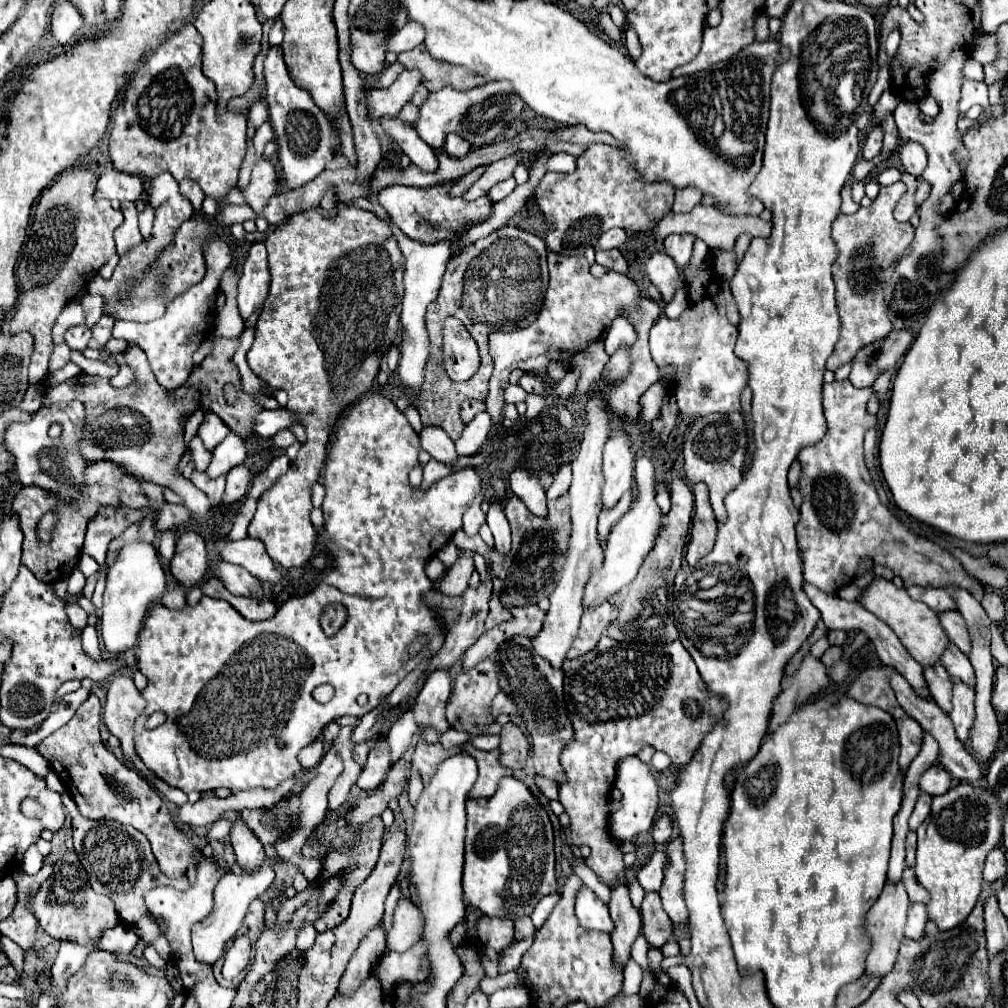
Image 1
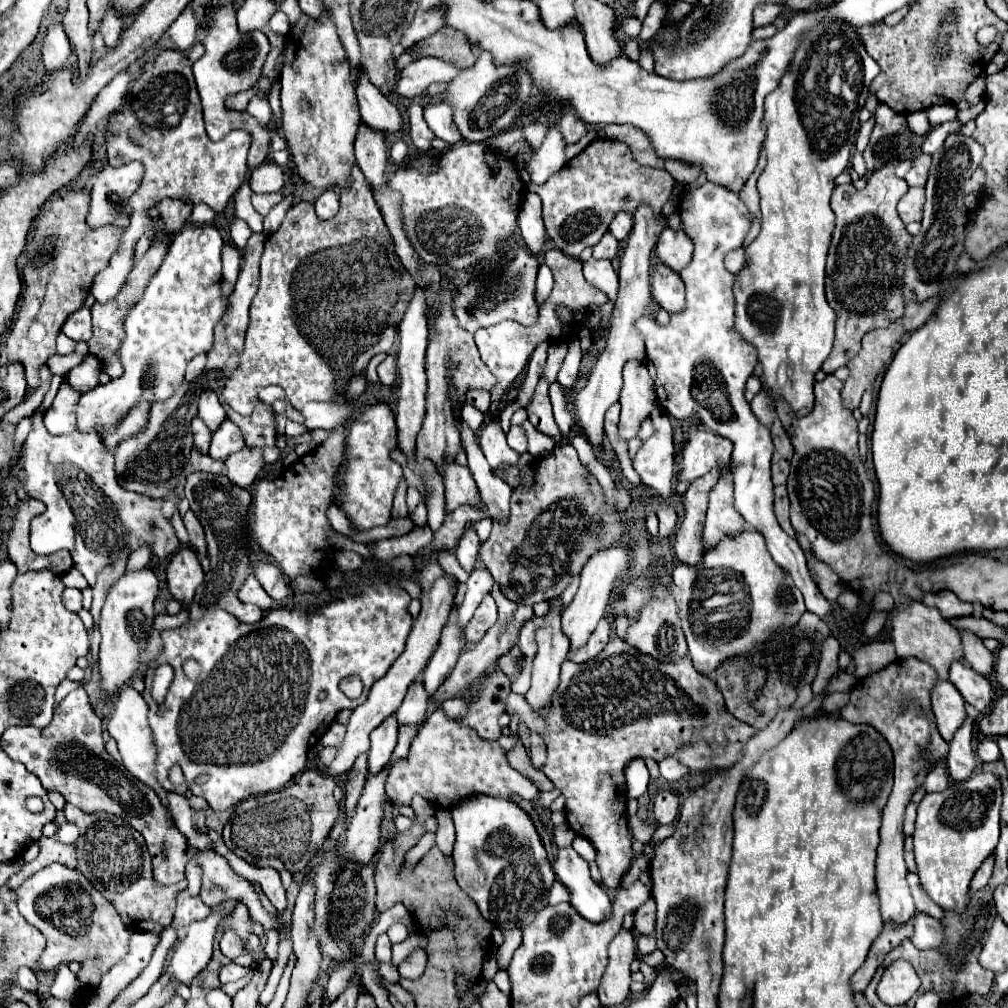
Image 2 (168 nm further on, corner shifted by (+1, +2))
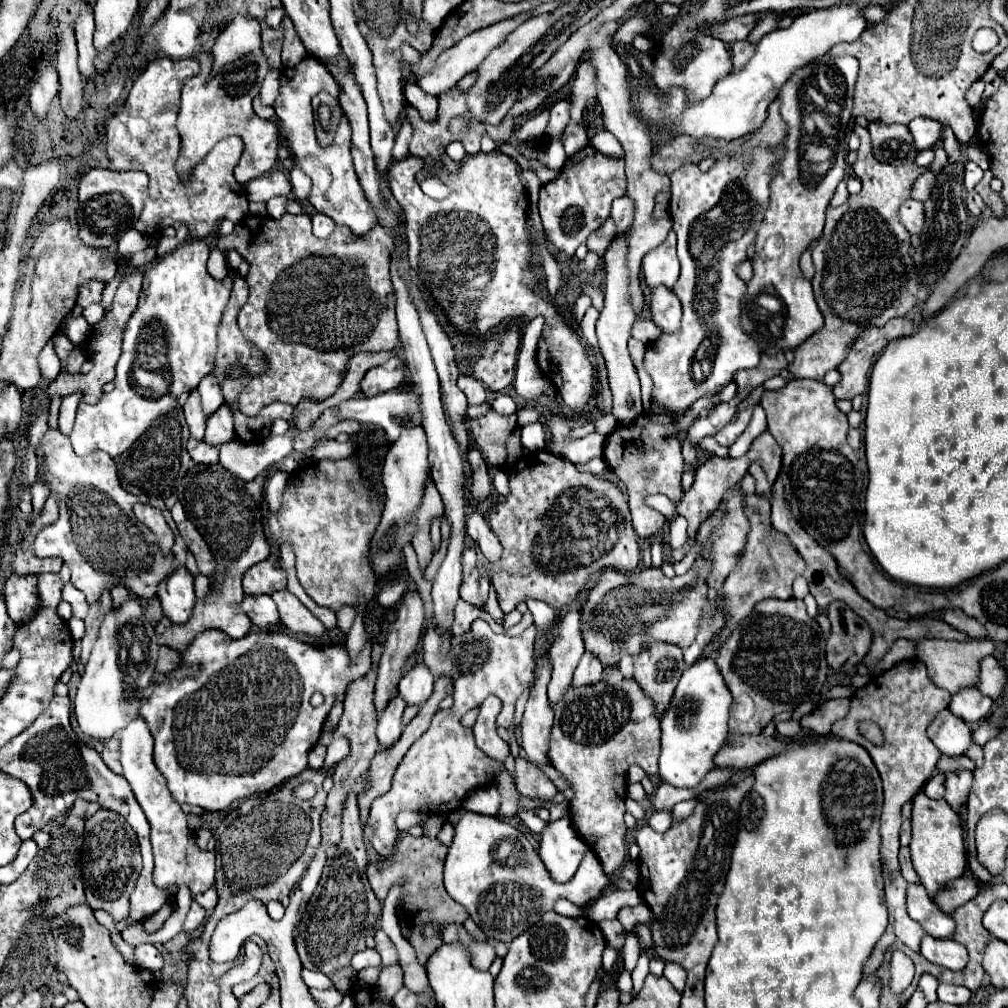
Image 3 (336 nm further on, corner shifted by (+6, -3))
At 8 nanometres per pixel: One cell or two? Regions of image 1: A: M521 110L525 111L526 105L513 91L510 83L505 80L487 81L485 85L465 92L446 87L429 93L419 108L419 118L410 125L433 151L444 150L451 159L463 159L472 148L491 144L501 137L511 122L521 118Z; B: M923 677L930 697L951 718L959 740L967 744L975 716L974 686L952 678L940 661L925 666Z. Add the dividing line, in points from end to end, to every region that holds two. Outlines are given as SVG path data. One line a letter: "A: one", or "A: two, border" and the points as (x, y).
A: two, border (472, 147), (460, 135), (452, 132), (444, 140), (443, 149)
B: two, border (954, 679), (951, 687), (951, 708), (948, 714)

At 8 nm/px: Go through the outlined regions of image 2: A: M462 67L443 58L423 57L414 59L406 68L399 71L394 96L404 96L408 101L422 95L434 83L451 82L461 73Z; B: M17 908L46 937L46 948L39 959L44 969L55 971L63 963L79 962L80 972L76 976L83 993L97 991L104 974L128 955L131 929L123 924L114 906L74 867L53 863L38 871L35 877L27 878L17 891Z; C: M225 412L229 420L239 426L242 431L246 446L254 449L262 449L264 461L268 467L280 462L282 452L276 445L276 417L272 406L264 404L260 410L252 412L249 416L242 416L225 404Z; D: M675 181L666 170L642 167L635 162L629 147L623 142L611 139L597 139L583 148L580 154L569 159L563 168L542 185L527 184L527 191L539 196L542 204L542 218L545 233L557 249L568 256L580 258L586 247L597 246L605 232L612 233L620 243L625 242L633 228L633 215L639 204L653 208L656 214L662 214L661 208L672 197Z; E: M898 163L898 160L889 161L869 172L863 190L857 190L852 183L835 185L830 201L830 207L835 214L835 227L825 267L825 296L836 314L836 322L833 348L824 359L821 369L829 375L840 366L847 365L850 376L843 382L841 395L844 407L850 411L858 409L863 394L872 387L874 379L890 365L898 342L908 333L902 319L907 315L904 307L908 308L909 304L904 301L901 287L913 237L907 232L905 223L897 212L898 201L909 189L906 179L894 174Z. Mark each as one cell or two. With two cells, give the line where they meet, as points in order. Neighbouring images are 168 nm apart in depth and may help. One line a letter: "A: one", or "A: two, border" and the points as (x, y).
A: one
B: one
C: one
D: two, border (632, 215), (627, 211), (620, 210), (609, 223), (609, 230)
E: two, border (901, 321), (894, 321), (886, 327), (870, 329), (861, 338), (859, 349), (847, 365)

